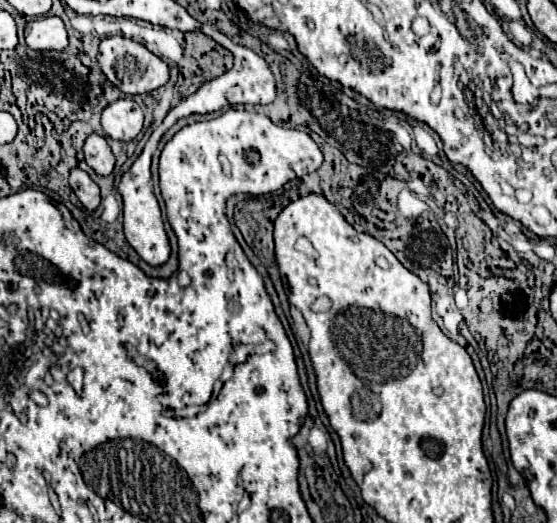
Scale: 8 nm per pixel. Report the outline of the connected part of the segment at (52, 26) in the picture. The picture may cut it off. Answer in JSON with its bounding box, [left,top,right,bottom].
[25,18,67,50]

